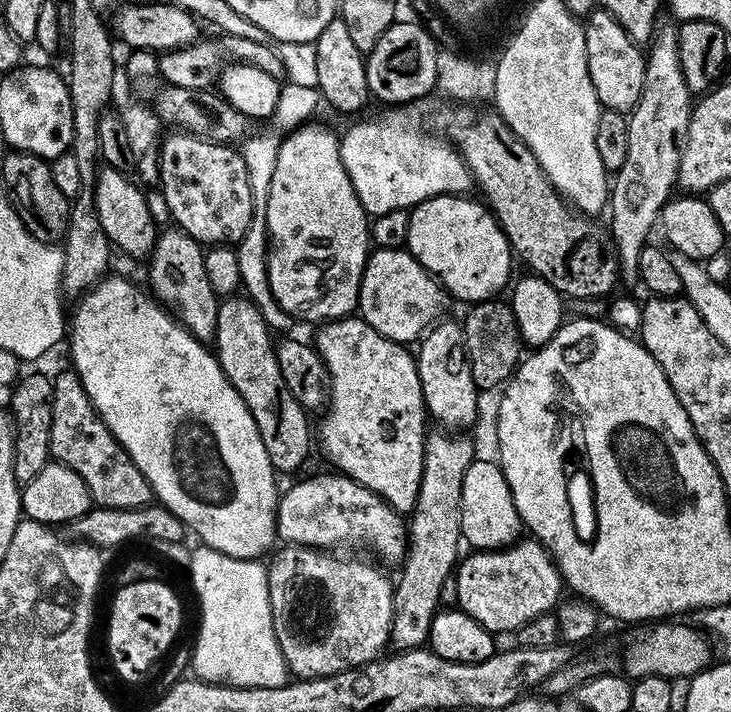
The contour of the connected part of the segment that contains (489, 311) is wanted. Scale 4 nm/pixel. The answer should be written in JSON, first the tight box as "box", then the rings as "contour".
{"box":[462,298,522,389],"contour":[[[504,298],[481,300],[467,309],[469,312],[462,317],[466,350],[470,362],[470,374],[474,374],[477,389],[496,388],[508,383],[512,379],[521,359],[522,341],[520,331],[514,318],[511,303]]]}

